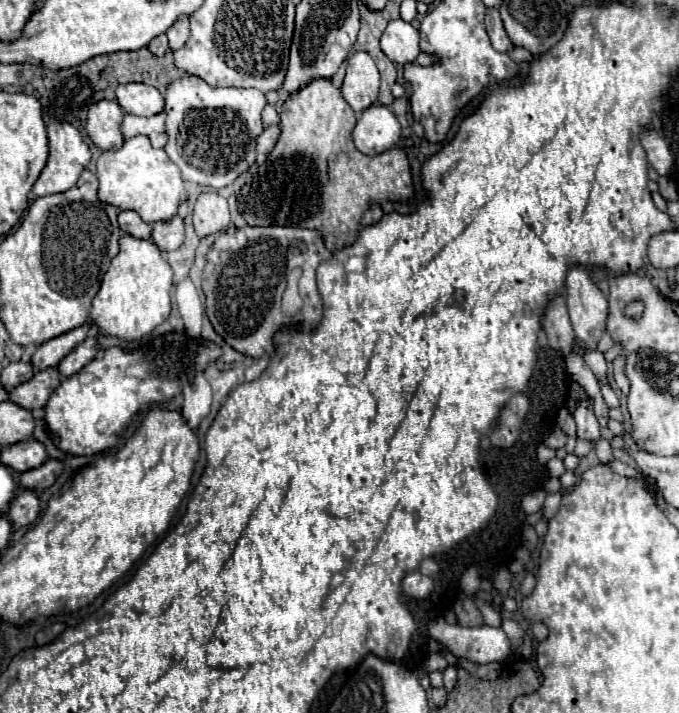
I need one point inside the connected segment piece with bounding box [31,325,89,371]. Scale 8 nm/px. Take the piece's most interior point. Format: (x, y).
(49, 354)

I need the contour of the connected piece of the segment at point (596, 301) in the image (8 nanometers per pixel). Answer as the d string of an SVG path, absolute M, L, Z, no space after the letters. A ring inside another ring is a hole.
M573 267L567 273L565 297L579 347L597 351L597 341L605 331L607 299L601 289L593 285L587 269Z

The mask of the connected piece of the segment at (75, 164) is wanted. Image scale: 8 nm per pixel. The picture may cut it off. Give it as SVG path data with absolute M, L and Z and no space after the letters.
M51 123L47 127L47 137L49 137L49 159L47 159L47 165L45 165L43 173L39 175L39 179L33 185L33 193L37 197L69 191L77 183L79 175L83 173L83 169L91 161L91 151L85 145L81 133L73 125L69 125L69 123Z

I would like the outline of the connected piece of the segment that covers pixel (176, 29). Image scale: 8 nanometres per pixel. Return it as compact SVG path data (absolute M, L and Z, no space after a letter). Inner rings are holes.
M181 19L181 23L175 23L169 31L167 31L167 37L169 37L169 47L171 51L177 51L181 49L187 39L189 39L189 19Z

